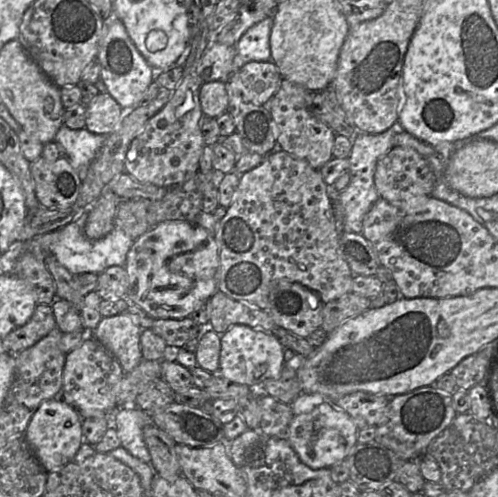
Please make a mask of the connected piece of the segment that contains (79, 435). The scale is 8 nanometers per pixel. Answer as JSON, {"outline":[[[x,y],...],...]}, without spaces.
{"outline":[[[60,397],[46,400],[32,416],[25,438],[44,470],[47,473],[58,471],[73,461],[84,442],[82,418],[73,406]]]}

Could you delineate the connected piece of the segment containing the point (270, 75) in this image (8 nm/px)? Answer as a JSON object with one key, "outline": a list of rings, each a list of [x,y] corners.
{"outline":[[[250,61],[242,65],[238,71],[244,86],[251,93],[251,102],[254,105],[267,104],[283,79],[272,61]]]}

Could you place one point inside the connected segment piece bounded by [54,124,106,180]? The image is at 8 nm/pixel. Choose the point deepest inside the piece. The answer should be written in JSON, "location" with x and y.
{"location":[81,146]}

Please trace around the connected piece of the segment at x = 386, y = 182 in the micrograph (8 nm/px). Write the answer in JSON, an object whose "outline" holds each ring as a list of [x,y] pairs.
{"outline":[[[394,146],[377,162],[374,183],[380,198],[388,202],[403,201],[431,196],[434,174],[415,149]]]}

